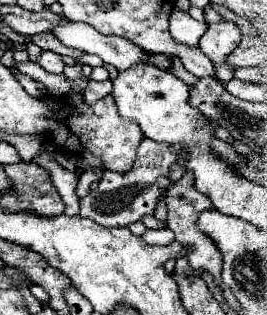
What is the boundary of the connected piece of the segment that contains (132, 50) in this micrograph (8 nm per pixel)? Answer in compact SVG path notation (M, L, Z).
M60 16L60 22L52 26L50 34L58 38L64 46L78 48L86 54L96 54L104 60L104 64L112 64L118 70L130 68L130 64L144 62L144 50L134 46L134 42L118 36L104 36L94 26L86 22L74 22Z

